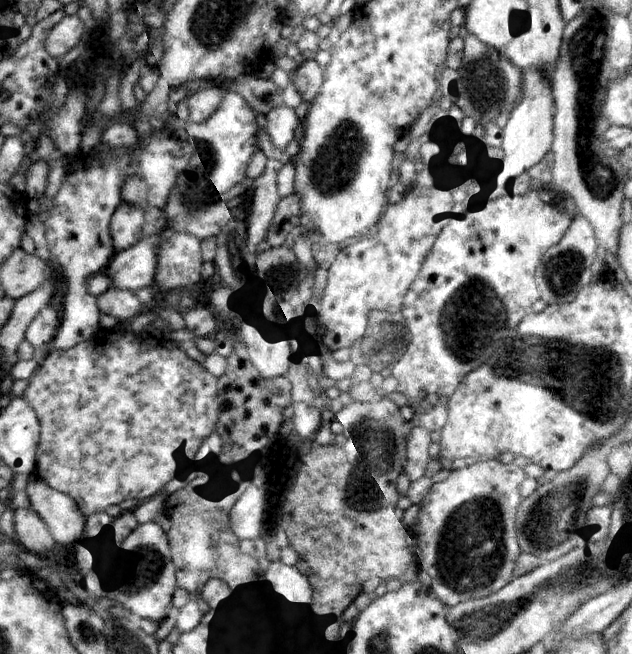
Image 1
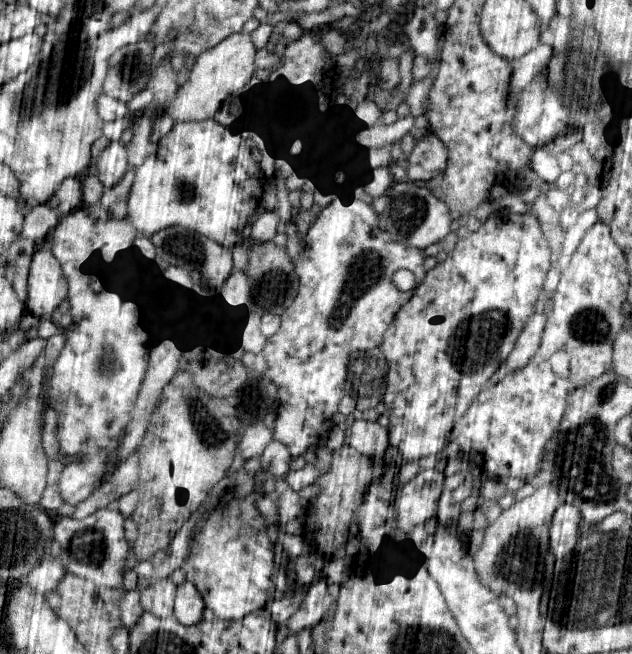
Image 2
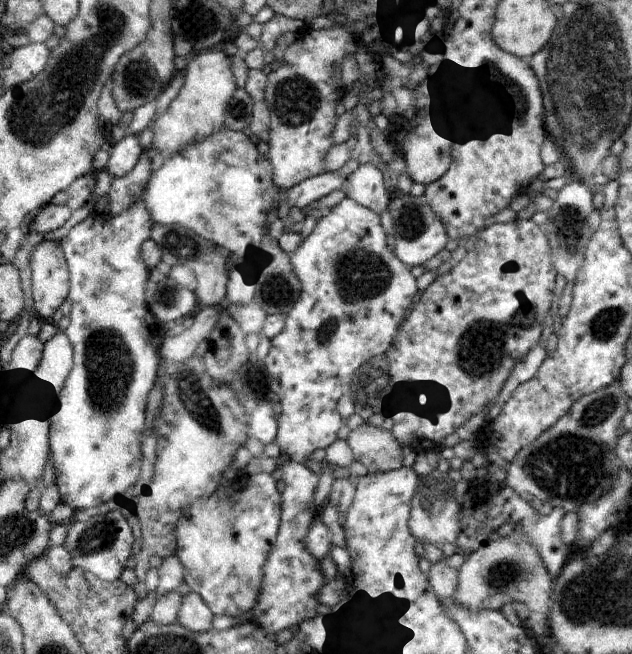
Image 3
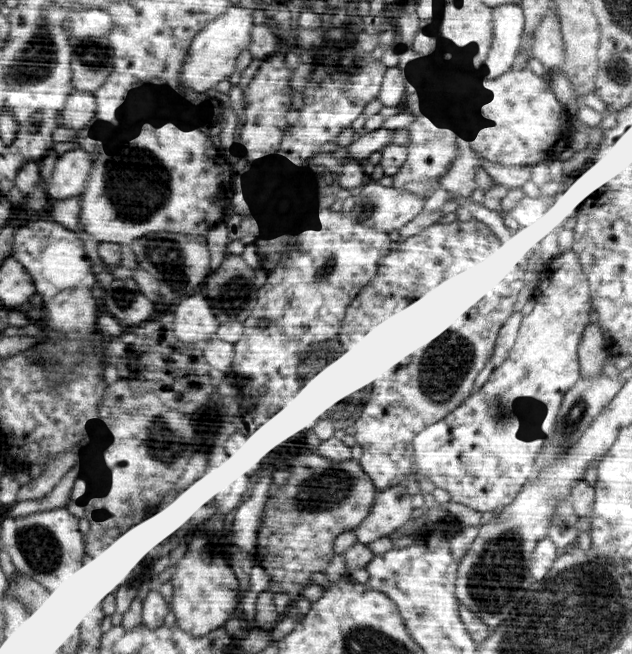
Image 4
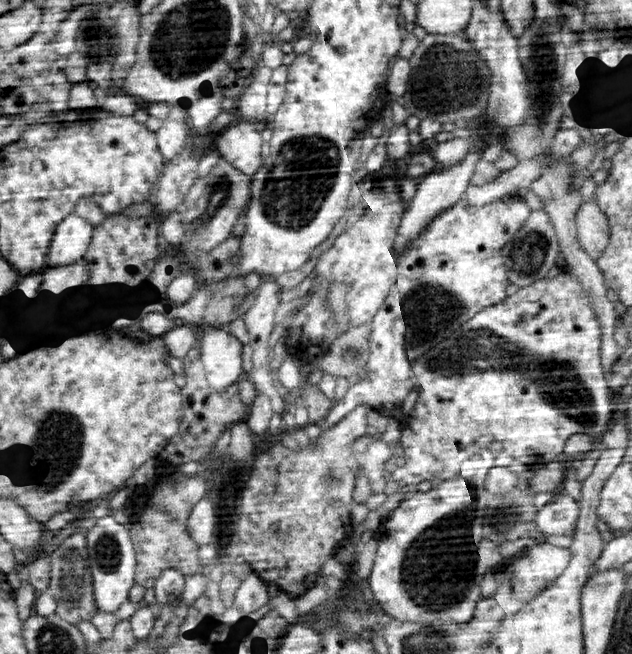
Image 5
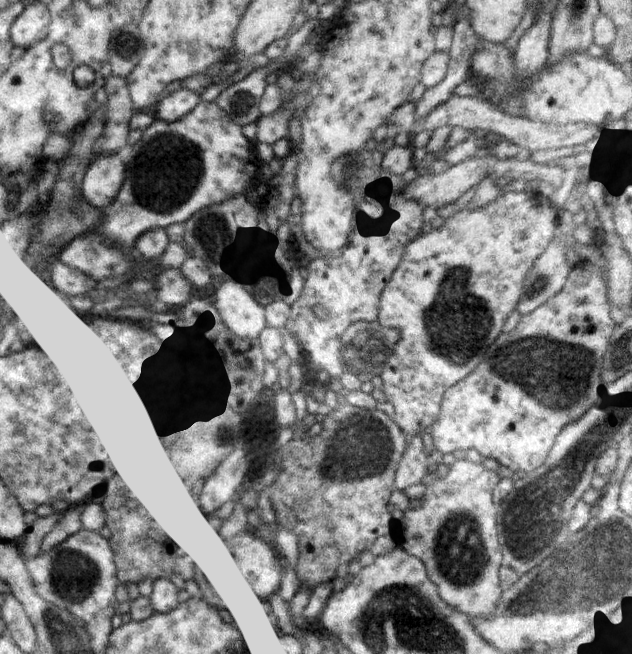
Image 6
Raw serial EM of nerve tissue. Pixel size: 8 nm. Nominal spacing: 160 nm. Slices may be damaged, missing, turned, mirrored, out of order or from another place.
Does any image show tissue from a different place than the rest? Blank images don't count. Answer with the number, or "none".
none

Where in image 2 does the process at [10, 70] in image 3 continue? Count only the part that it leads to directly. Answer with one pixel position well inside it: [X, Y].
[14, 58]

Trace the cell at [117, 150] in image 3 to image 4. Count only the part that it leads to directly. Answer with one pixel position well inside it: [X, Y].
[72, 174]

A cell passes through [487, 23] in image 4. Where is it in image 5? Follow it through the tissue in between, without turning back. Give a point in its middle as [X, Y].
[446, 3]

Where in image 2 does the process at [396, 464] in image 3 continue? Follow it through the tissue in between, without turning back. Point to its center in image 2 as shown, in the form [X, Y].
[371, 440]

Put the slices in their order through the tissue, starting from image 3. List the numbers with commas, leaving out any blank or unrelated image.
3, 2, 4, 6, 1, 5

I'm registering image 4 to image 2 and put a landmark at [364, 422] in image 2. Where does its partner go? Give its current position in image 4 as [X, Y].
[343, 449]

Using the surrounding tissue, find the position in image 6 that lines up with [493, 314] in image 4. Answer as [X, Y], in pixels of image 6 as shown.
[523, 275]

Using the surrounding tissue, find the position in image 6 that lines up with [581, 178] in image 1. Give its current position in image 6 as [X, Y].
[562, 171]

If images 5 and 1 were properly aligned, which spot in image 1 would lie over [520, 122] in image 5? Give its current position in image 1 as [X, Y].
[562, 127]

